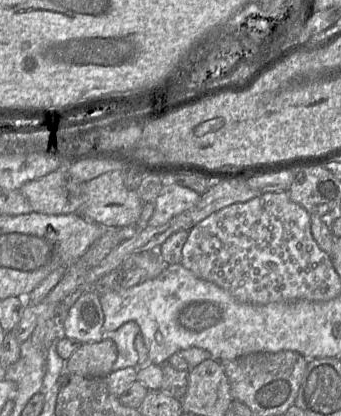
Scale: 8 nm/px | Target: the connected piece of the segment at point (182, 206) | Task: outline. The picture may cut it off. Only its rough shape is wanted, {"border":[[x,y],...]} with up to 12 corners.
{"border":[[165,183],[149,226],[160,226],[194,206],[196,191]]}

